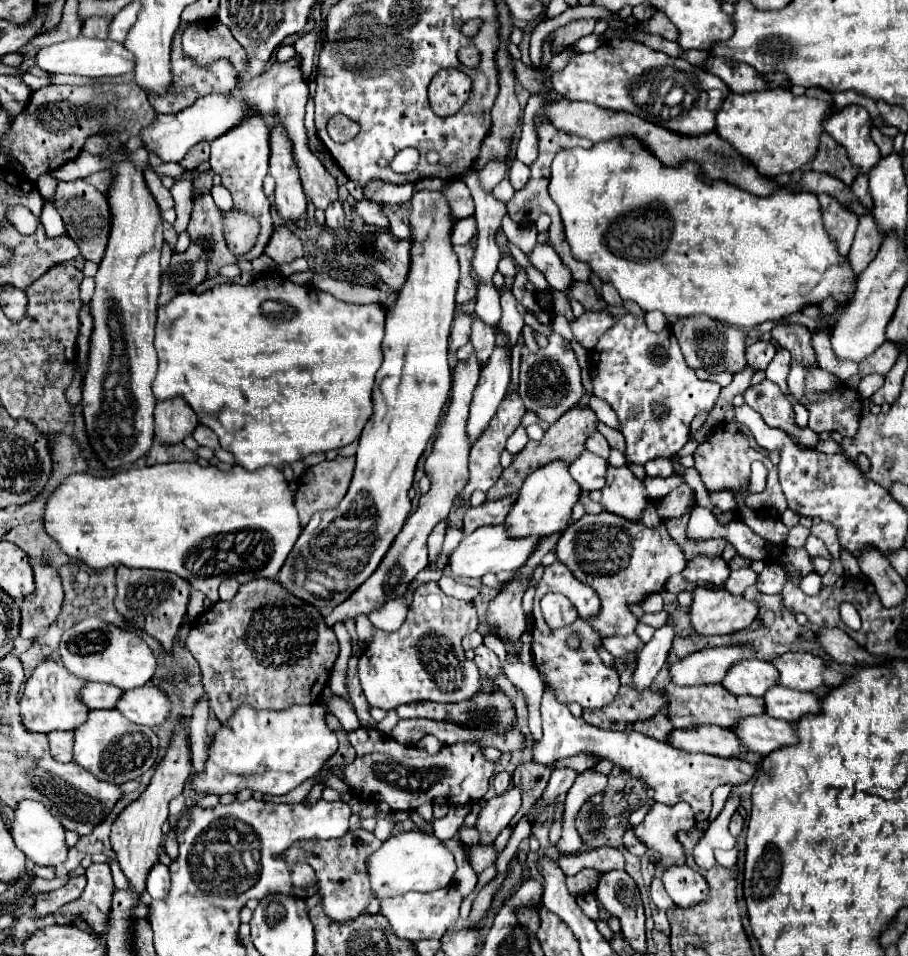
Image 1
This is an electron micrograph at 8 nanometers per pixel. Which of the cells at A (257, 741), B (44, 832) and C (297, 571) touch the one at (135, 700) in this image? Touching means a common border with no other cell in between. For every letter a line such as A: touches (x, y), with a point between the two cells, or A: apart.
A: apart
B: apart
C: apart

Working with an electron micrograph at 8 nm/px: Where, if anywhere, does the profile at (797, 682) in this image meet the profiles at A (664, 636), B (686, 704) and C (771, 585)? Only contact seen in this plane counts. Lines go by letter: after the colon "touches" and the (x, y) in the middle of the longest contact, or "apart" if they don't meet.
A: apart
B: apart
C: apart

